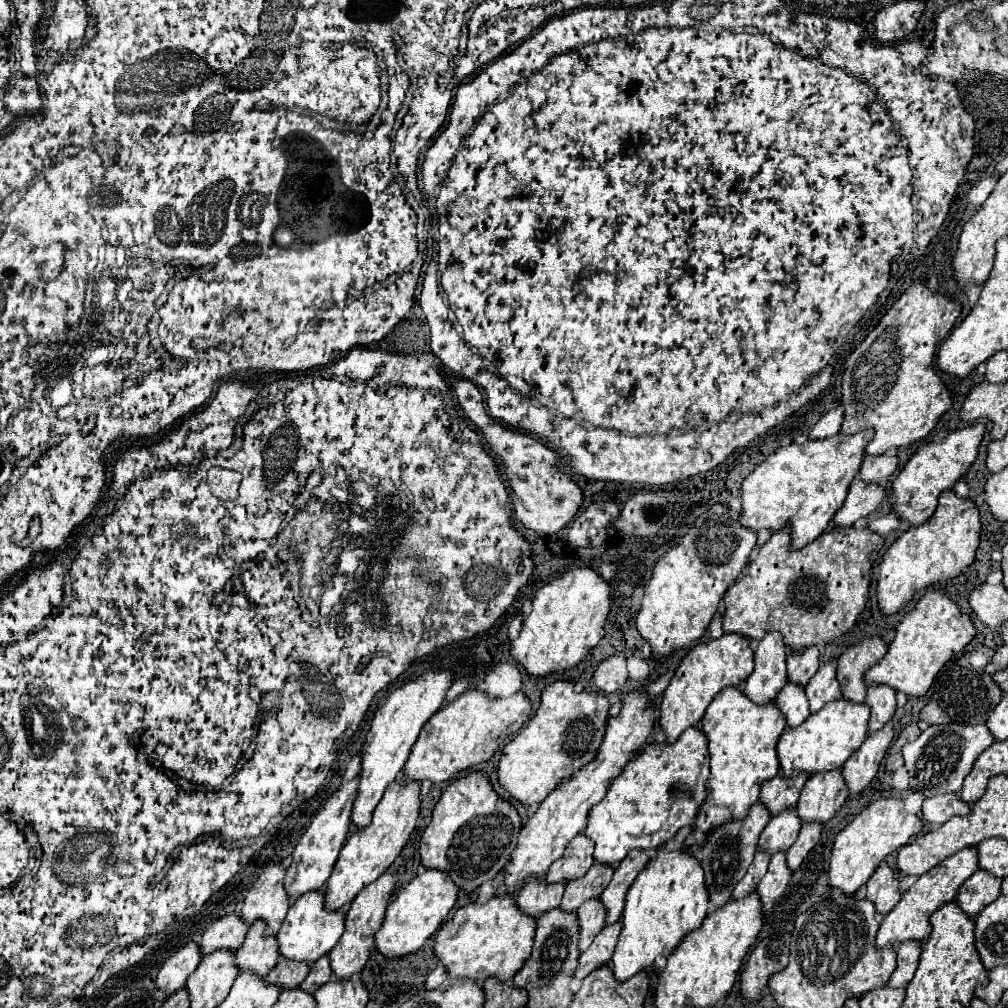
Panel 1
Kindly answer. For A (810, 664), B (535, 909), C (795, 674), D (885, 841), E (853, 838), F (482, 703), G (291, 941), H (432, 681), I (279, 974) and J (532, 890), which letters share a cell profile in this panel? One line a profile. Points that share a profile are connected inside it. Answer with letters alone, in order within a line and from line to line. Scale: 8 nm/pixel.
A C
B J
D E
F
G
H
I

